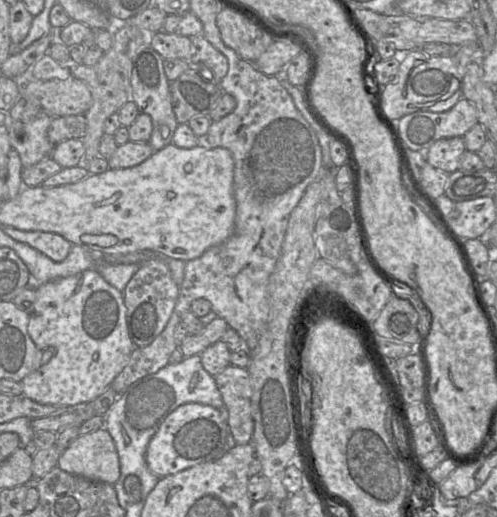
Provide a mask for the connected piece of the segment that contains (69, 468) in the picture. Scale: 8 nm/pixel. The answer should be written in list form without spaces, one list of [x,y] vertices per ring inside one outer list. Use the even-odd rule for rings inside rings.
[[[104,427],[74,440],[61,453],[57,466],[72,475],[93,482],[113,485],[120,477],[115,443]]]

